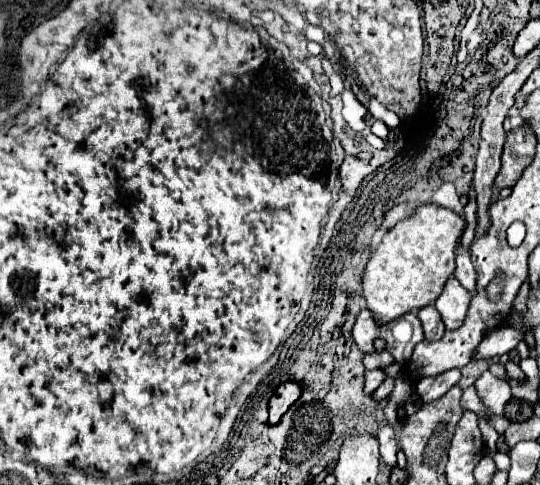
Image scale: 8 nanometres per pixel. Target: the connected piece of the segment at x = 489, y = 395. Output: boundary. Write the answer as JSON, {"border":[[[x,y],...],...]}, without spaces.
{"border":[[[485,371],[475,381],[475,389],[477,389],[477,395],[481,395],[481,401],[491,415],[503,415],[503,409],[511,399],[511,389],[507,381],[495,379],[489,371]]]}

